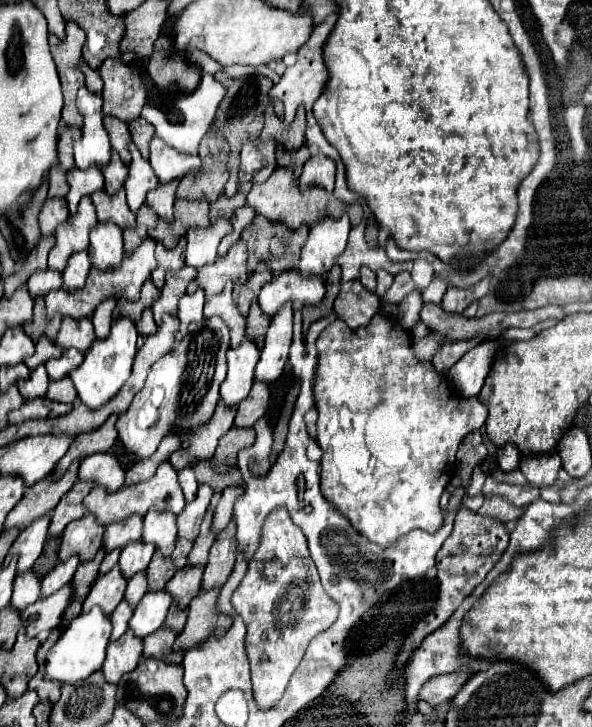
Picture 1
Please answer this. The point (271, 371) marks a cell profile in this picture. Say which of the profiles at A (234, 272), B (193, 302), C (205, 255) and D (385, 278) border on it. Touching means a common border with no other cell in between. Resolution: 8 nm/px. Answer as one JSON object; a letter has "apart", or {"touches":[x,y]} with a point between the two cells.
{"A":"apart","B":"apart","C":"apart","D":"apart"}

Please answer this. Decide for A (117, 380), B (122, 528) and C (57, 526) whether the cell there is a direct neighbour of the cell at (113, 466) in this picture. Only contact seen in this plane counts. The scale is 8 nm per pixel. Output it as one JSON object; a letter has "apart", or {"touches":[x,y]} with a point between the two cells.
{"A":"apart","B":"apart","C":{"touches":[87,480]}}

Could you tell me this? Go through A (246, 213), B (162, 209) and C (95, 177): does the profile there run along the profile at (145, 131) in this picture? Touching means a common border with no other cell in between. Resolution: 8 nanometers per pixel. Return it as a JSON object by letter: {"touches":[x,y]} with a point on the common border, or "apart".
{"A":"apart","B":"apart","C":"apart"}

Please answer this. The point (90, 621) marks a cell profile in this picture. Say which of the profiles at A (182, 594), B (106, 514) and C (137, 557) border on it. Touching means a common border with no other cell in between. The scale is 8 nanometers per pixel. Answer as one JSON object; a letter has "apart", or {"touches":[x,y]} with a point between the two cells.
{"A":"apart","B":"apart","C":"apart"}

